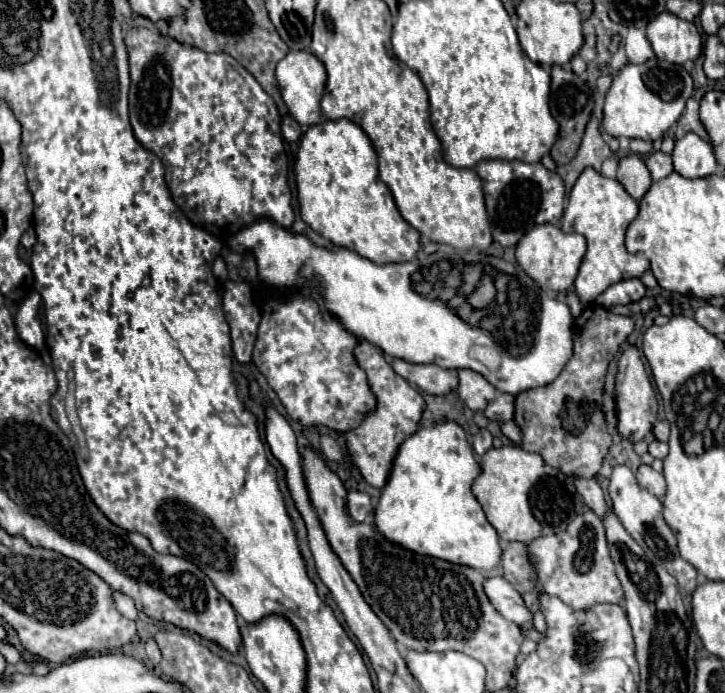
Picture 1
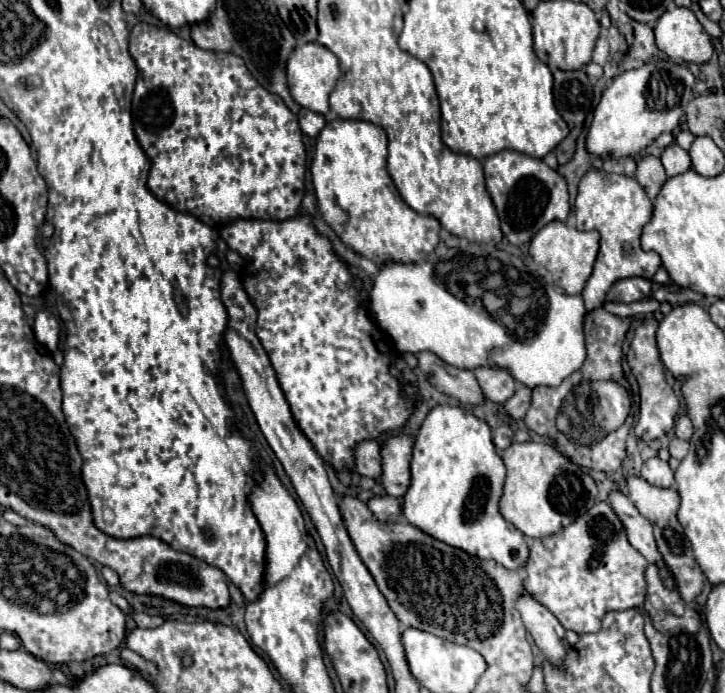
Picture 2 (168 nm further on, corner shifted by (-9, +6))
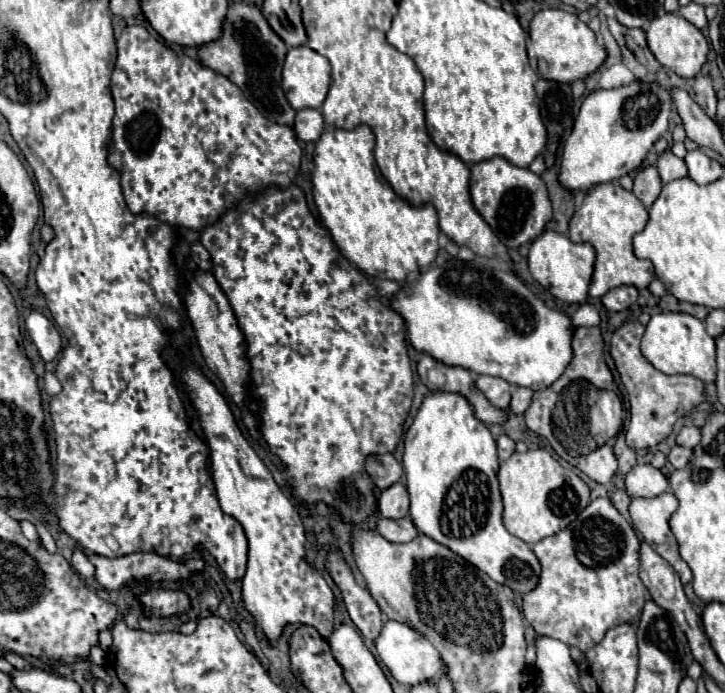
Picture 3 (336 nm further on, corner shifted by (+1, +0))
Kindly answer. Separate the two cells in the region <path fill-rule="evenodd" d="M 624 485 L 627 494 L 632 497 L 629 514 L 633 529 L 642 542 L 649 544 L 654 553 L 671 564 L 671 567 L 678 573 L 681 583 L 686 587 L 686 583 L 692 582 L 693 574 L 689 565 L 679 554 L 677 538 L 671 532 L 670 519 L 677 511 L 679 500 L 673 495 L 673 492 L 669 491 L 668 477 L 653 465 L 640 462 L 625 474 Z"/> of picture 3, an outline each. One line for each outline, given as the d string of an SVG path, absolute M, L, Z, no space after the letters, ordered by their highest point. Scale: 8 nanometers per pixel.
M642 462L625 474L624 485L632 498L658 497L669 491L668 477L653 465Z
M673 492L662 493L658 497L652 498L632 498L629 506L630 522L637 532L642 542L651 546L654 553L660 555L665 561L671 564L680 577L681 583L686 587L686 583L692 582L693 574L689 565L683 561L677 544L677 538L671 532L670 519L677 511L679 500L673 495Z

